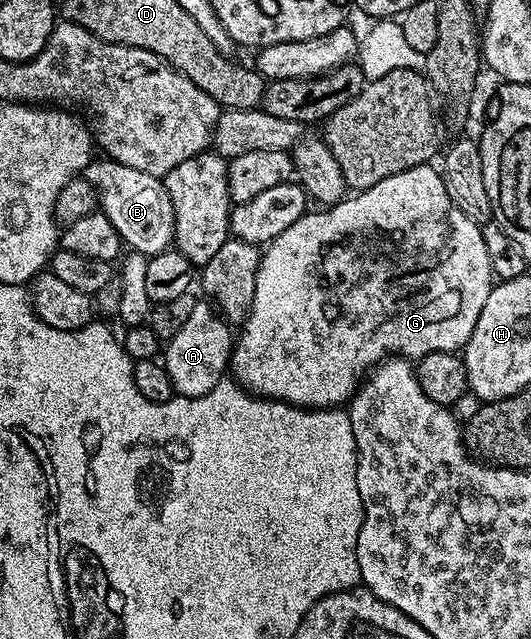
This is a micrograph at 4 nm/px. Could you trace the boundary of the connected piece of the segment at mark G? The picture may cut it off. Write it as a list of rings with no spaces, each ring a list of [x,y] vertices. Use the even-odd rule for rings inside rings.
[[[435,165],[415,166],[409,170],[398,172],[394,176],[386,176],[386,180],[378,180],[378,184],[374,184],[370,188],[353,193],[351,196],[345,196],[340,202],[334,203],[327,208],[317,209],[317,214],[306,212],[298,220],[294,220],[294,224],[290,224],[290,228],[286,228],[286,232],[282,232],[282,236],[278,236],[272,242],[267,243],[263,247],[260,256],[260,267],[258,268],[258,284],[254,288],[254,304],[250,308],[248,318],[239,327],[238,337],[235,339],[232,348],[232,360],[230,363],[230,374],[235,381],[239,382],[243,389],[250,394],[255,394],[257,398],[272,398],[275,402],[286,402],[290,406],[303,406],[314,410],[326,410],[329,408],[340,408],[351,399],[356,393],[358,387],[365,381],[366,375],[373,368],[380,365],[389,356],[399,356],[409,360],[418,360],[422,356],[426,356],[430,352],[456,352],[463,348],[470,340],[470,336],[474,332],[474,324],[478,324],[478,316],[482,312],[482,304],[486,304],[486,296],[490,296],[494,285],[494,275],[490,268],[490,256],[486,253],[486,240],[481,223],[470,220],[470,216],[466,216],[466,212],[462,212],[462,208],[458,208],[454,204],[454,200],[450,200],[450,196],[444,187],[444,179],[439,169],[435,170]]]

